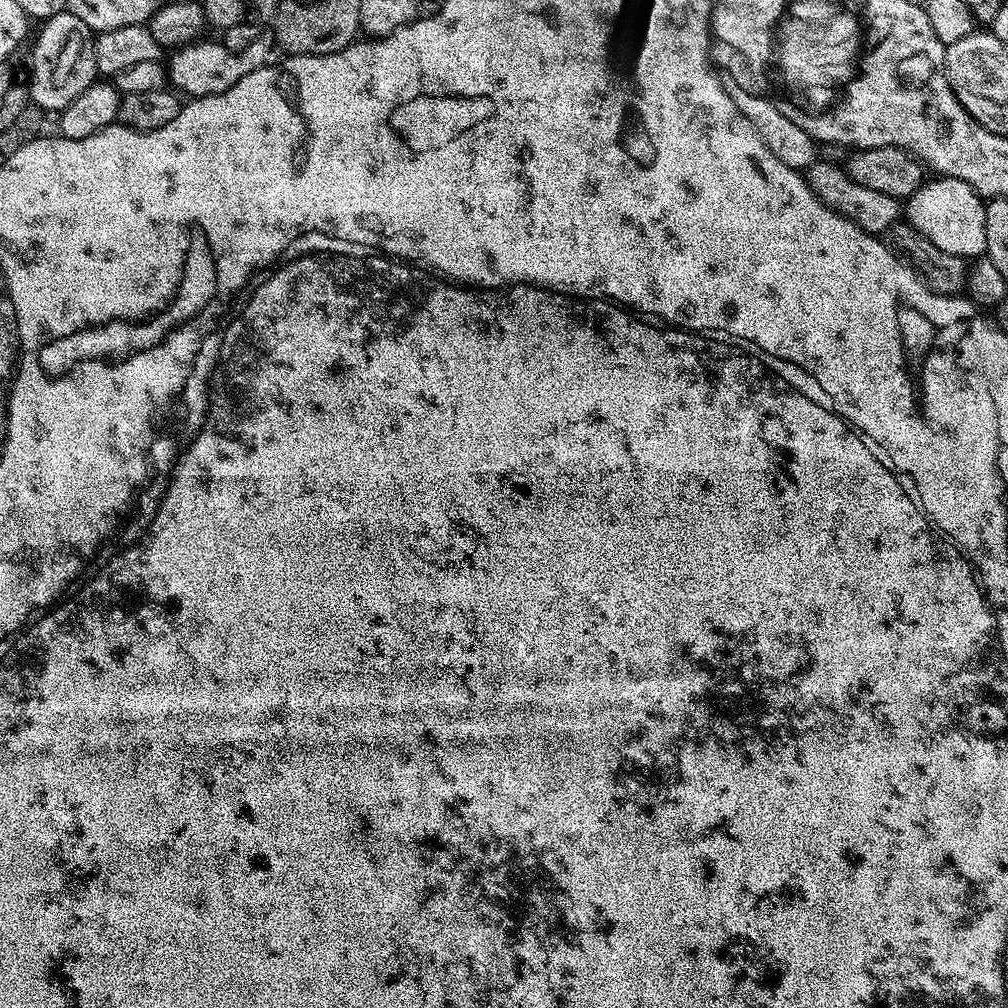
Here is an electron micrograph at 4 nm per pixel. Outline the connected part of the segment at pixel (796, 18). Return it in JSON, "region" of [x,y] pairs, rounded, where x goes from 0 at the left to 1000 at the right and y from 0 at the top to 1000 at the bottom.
{"region":[[[783,6],[770,16],[762,40],[762,48],[756,56],[745,63],[759,71],[760,81],[768,81],[764,89],[772,89],[768,96],[769,103],[782,103],[790,113],[798,117],[829,117],[829,107],[841,97],[843,85],[859,69],[859,60],[867,54],[867,24],[865,18],[857,18],[857,26],[849,26],[849,20],[836,14],[829,16],[829,6],[819,8],[790,8]]]}

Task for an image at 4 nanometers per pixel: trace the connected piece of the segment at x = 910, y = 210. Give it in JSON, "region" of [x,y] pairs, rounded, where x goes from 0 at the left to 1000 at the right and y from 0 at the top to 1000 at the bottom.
{"region":[[[945,175],[922,178],[899,198],[899,218],[911,232],[923,236],[931,248],[957,256],[975,255],[978,251],[977,199],[958,181]]]}

